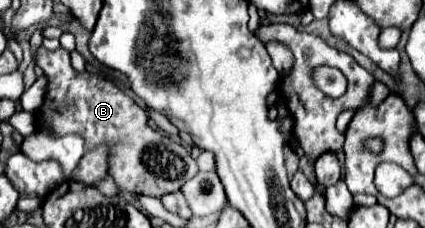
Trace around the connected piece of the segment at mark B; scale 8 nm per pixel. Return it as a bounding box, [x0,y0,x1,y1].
[35,45,199,197]

